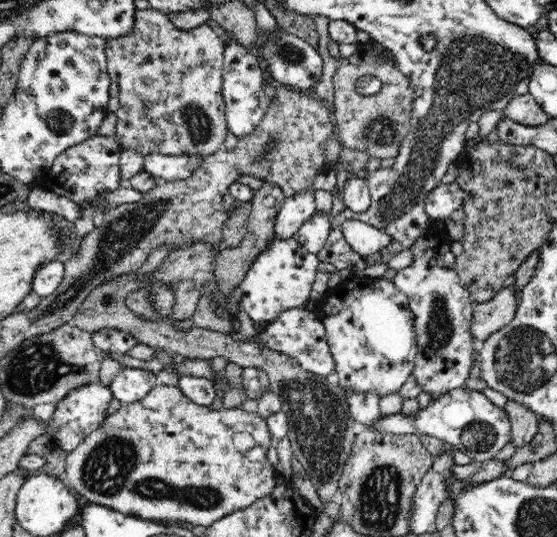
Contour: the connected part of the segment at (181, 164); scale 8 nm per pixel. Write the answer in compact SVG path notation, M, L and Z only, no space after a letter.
M156 152L144 156L144 170L162 181L180 181L192 175L202 165L204 157L194 155L161 155Z

